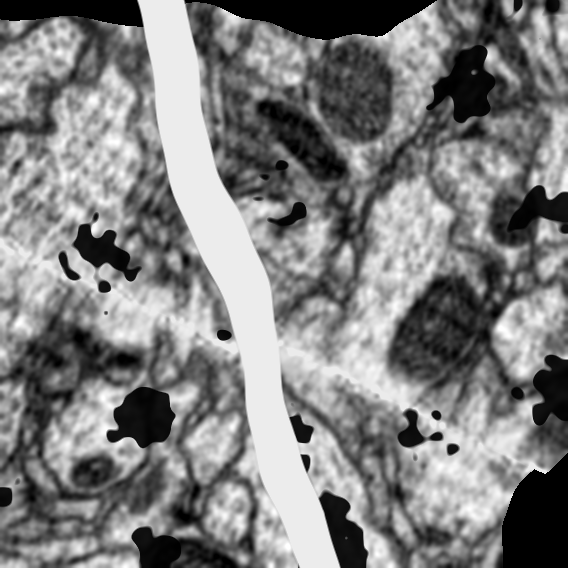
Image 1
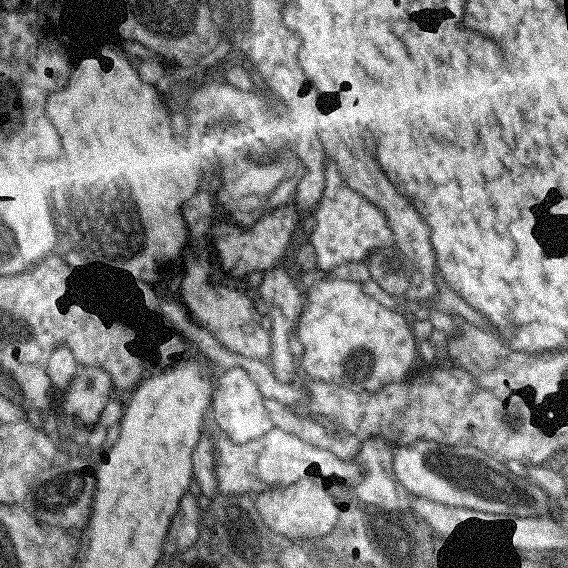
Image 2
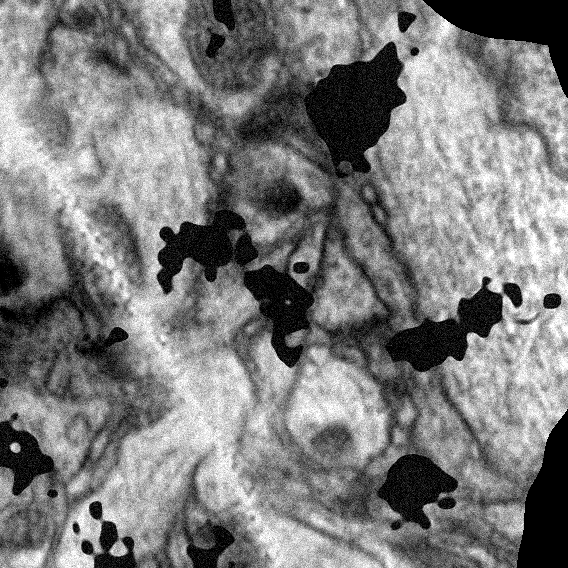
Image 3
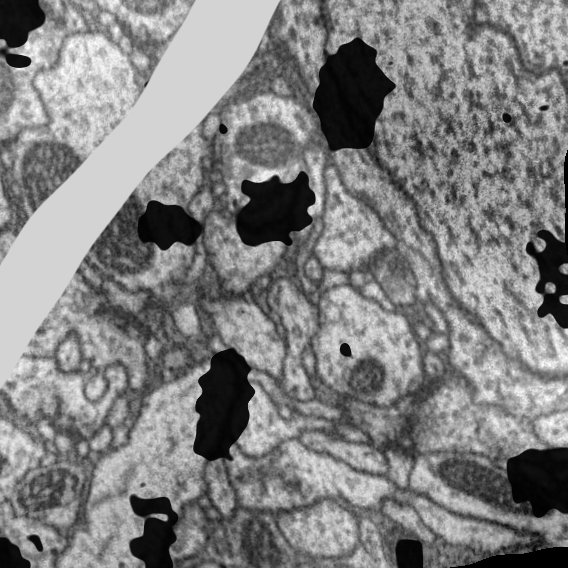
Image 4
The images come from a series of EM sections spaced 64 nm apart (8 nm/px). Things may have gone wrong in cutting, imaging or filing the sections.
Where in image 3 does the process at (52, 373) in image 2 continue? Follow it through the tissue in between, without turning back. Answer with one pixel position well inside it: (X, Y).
(59, 373)

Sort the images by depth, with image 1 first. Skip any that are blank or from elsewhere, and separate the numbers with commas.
1, 3, 4, 2

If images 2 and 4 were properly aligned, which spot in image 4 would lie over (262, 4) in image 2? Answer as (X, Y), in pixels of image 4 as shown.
(294, 5)

